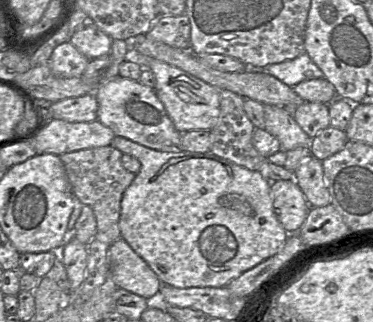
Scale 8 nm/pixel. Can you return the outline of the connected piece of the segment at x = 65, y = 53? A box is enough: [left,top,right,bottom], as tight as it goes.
[48,42,89,78]

